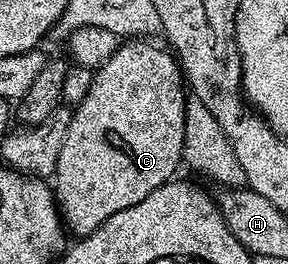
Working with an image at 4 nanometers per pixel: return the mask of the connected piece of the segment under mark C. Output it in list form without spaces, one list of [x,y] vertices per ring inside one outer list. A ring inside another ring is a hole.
[[[128,39],[116,48],[114,55],[106,59],[99,69],[95,70],[90,83],[90,91],[82,103],[72,109],[72,118],[68,124],[66,135],[62,139],[62,147],[58,151],[56,160],[56,172],[54,174],[54,196],[56,204],[60,210],[60,220],[66,226],[69,234],[77,238],[85,237],[94,232],[110,215],[118,215],[118,211],[126,211],[126,207],[134,207],[134,203],[142,203],[150,191],[158,191],[166,182],[173,180],[177,176],[176,168],[181,168],[184,155],[184,128],[186,127],[186,107],[190,100],[186,92],[186,82],[184,74],[180,71],[180,63],[175,56],[163,44],[155,45],[152,39]]]

